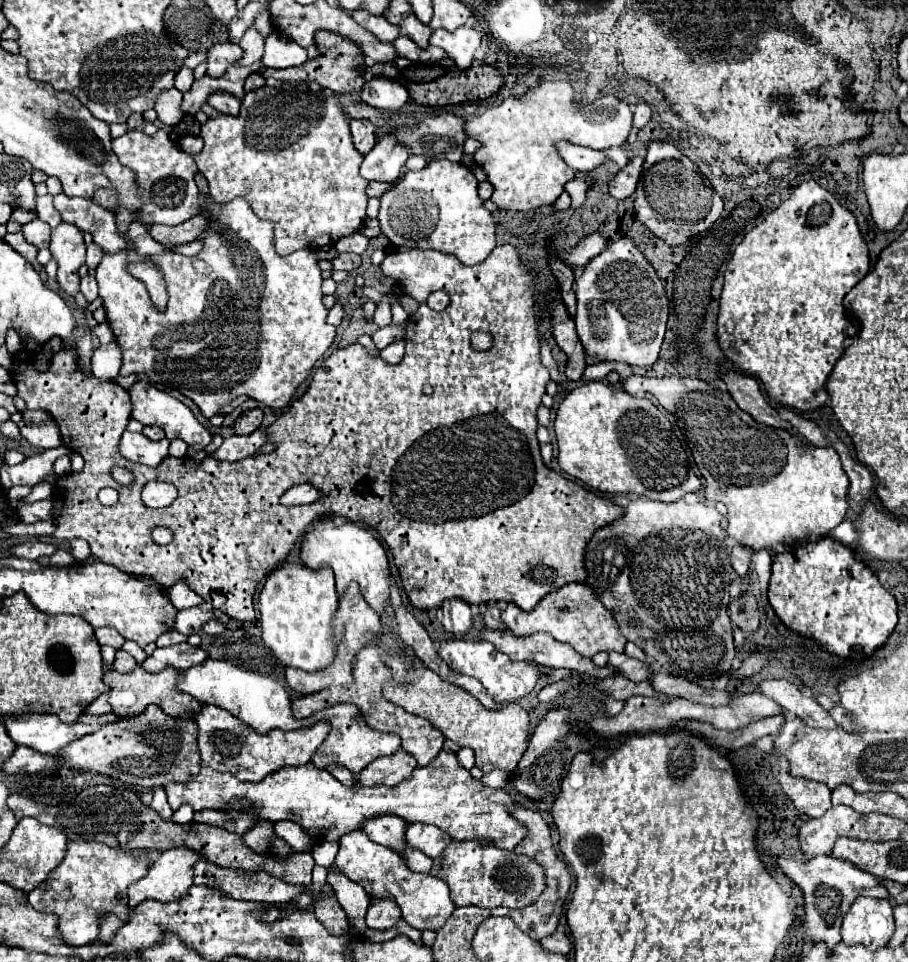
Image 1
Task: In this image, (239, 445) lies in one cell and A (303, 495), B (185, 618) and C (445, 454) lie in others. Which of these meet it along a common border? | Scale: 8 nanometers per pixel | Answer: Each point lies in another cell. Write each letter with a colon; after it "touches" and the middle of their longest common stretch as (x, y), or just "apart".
A: apart
B: apart
C: touches (230, 461)

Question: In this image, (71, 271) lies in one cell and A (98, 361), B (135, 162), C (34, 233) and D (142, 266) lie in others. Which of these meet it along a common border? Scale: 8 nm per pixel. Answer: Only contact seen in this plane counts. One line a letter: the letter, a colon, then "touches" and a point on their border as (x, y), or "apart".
A: apart
B: apart
C: touches (50, 237)
D: apart

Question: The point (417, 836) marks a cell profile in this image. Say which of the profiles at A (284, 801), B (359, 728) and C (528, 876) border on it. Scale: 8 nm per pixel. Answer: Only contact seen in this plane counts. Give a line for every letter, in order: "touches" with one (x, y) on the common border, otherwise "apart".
A: touches (433, 825)
B: apart
C: touches (443, 849)

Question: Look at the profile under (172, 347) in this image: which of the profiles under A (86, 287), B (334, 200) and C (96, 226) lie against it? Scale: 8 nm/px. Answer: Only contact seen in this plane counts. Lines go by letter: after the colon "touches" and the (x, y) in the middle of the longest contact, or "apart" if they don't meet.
A: touches (97, 285)
B: touches (265, 219)
C: touches (115, 252)

